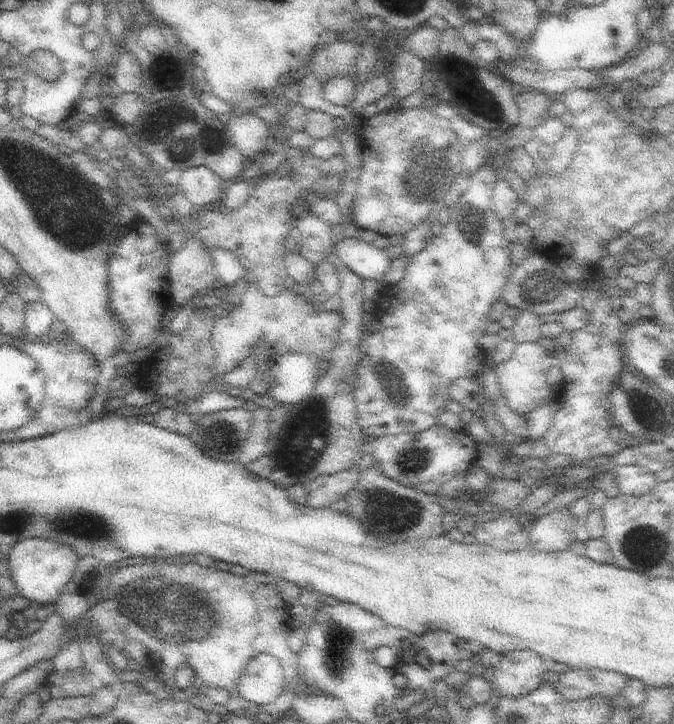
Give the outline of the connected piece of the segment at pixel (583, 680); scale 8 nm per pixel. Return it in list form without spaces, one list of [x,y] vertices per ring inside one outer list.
[[[567,670],[563,676],[557,678],[555,690],[567,698],[567,700],[583,700],[591,696],[603,696],[607,700],[613,700],[615,696],[623,696],[623,688],[629,680],[623,674],[617,672],[605,672],[605,670]]]

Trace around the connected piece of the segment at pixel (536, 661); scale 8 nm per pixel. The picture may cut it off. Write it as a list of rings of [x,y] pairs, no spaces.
[[[533,650],[507,652],[493,668],[493,690],[499,696],[525,696],[545,680],[545,674],[545,660]]]

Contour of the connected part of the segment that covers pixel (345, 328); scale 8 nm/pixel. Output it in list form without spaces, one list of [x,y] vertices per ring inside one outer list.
[[[341,308],[339,314],[341,328],[337,330],[337,346],[333,346],[329,354],[327,370],[319,376],[313,394],[289,408],[291,412],[277,438],[269,438],[269,456],[273,458],[273,474],[269,480],[285,490],[295,484],[307,486],[315,476],[329,476],[353,466],[357,468],[363,456],[363,442],[369,440],[357,426],[355,400],[351,394],[351,384],[359,364],[359,344],[367,332],[363,332],[361,308]]]

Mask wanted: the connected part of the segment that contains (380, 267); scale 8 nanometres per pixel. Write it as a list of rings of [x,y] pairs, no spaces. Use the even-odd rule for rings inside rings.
[[[343,238],[337,244],[337,258],[361,280],[383,282],[385,274],[391,270],[387,250],[375,248],[373,244],[357,238]]]

